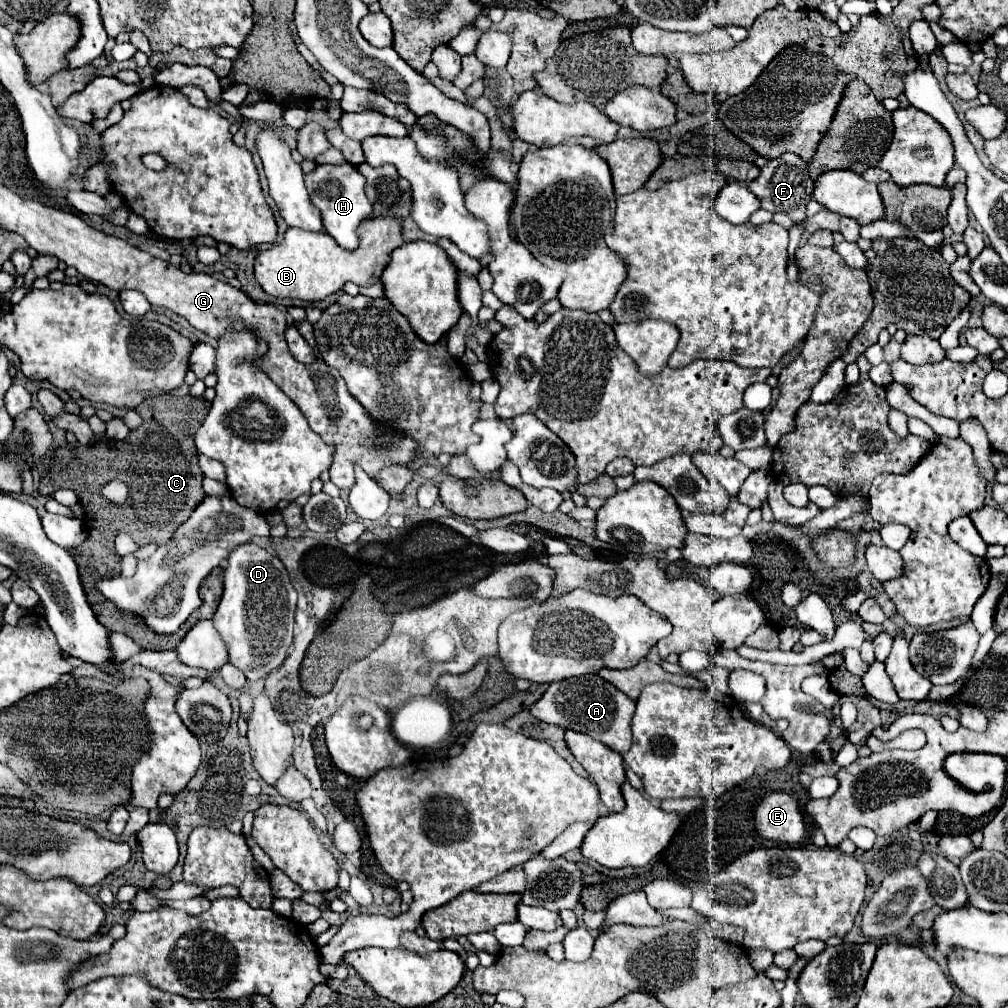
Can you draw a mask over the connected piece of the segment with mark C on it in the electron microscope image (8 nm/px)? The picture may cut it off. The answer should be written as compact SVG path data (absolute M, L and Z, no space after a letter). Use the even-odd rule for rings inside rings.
M162 393L158 397L148 397L142 405L136 407L136 411L142 417L142 425L134 431L130 431L130 435L124 441L114 441L114 443L100 443L100 445L88 445L82 447L78 445L76 449L64 445L60 449L56 449L54 453L54 463L48 469L48 473L44 475L44 479L38 485L38 493L44 497L50 497L56 489L72 489L80 503L84 505L86 511L86 527L88 527L88 537L84 541L82 547L74 549L74 555L80 557L94 557L100 559L102 563L108 565L112 575L120 573L120 563L118 561L110 561L110 543L114 541L116 533L126 531L128 535L132 535L132 539L136 541L136 545L148 545L148 543L156 543L156 545L164 545L176 531L176 527L186 521L190 517L190 513L198 507L198 503L204 499L204 489L202 489L202 471L198 467L198 451L194 445L194 433L196 429L202 425L204 417L208 415L210 403L200 399L200 397L172 397L168 393ZM110 479L122 479L128 487L130 487L130 497L124 505L112 505L110 501L106 501L98 489L108 483Z

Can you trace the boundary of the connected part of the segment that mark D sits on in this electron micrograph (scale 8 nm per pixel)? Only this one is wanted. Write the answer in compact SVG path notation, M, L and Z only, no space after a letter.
M244 543L230 553L224 571L224 595L212 621L228 649L228 663L238 667L248 681L258 681L284 663L292 645L294 609L296 591L274 553L254 543Z

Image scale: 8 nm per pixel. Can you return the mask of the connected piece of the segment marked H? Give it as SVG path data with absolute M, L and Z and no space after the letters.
M344 161L338 165L316 165L312 173L304 175L304 183L314 207L320 211L326 233L332 235L340 247L356 249L358 247L356 229L372 211L372 205L364 193L366 179L356 171L354 165Z

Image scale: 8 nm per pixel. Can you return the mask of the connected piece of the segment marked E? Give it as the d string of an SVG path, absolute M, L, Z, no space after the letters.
M772 791L762 797L754 807L754 825L756 833L770 841L804 843L810 837L798 801L784 791Z

